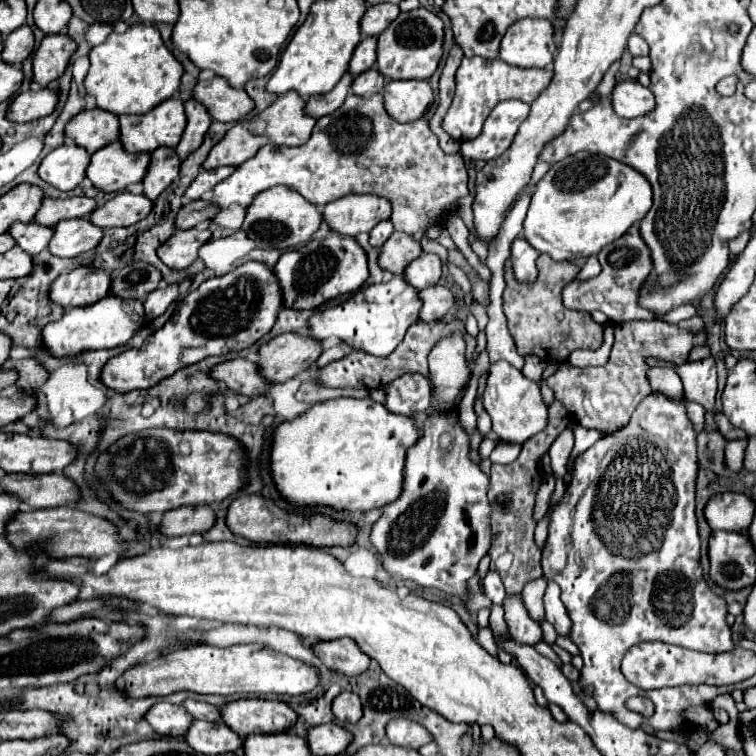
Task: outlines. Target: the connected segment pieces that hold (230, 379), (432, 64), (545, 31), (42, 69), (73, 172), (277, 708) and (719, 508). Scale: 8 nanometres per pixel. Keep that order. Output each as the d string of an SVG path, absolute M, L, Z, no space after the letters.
M233 358L213 366L211 374L213 380L227 386L231 392L241 396L261 396L271 386L261 378L259 368L255 362L247 358Z
M417 8L413 12L401 12L391 26L377 38L377 70L389 80L427 80L437 70L443 56L443 22L437 14Z
M519 20L505 32L499 58L521 68L545 68L553 60L557 48L553 34L553 24L549 20Z
M67 34L45 36L41 46L33 54L33 82L49 86L67 68L77 44Z
M63 144L49 152L41 166L39 178L43 182L55 186L57 190L73 190L85 178L85 168L89 164L87 150L79 148L77 144Z
M241 698L227 702L221 712L223 722L241 738L247 734L285 732L297 722L297 714L279 700Z
M725 492L709 498L705 506L705 518L713 530L745 532L751 526L755 514L753 498L747 494Z

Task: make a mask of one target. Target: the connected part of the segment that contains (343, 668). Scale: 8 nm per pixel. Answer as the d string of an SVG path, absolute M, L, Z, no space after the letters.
M351 638L319 642L315 648L315 656L319 656L325 668L345 676L363 674L371 662L371 658L367 658L367 654L363 654Z

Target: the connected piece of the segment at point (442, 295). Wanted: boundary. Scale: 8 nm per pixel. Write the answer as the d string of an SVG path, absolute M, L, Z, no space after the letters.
M429 286L419 292L421 300L421 310L419 310L419 320L431 322L431 320L441 320L445 312L453 306L453 294L445 286Z

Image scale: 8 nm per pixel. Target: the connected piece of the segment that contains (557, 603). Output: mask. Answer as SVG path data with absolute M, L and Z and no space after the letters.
M549 582L547 592L545 592L545 618L555 626L557 634L569 636L569 628L571 628L571 620L565 612L565 606L559 598L559 586L555 586L553 582Z

